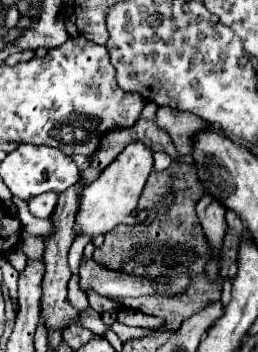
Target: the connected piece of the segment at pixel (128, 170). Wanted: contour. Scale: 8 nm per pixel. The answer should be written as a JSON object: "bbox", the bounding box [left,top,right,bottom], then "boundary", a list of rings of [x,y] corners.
{"bbox":[75,141,153,237],"boundary":[[[139,141],[129,143],[115,157],[115,161],[109,163],[109,167],[105,167],[101,175],[85,187],[83,203],[75,217],[75,233],[89,233],[91,237],[95,237],[101,233],[109,233],[119,223],[133,225],[145,219],[145,211],[137,213],[137,205],[151,169],[153,169],[153,151]]]}

